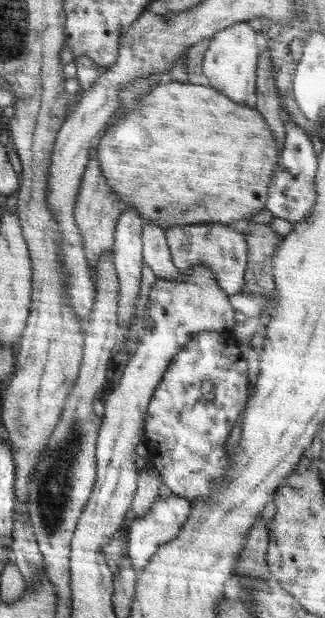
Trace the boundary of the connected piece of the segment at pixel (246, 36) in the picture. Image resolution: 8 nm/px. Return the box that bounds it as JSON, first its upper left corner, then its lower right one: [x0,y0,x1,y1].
[203,21,261,105]

